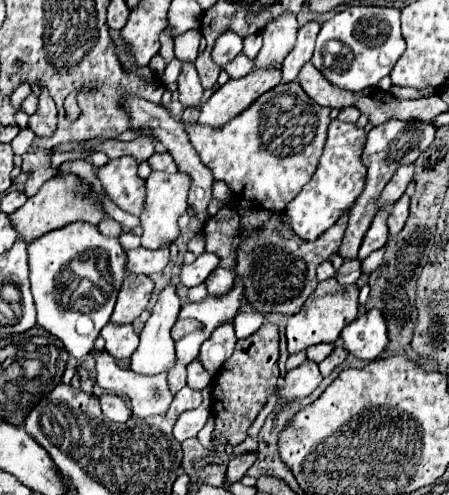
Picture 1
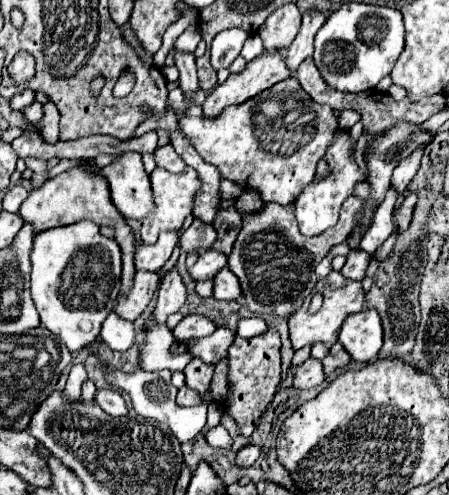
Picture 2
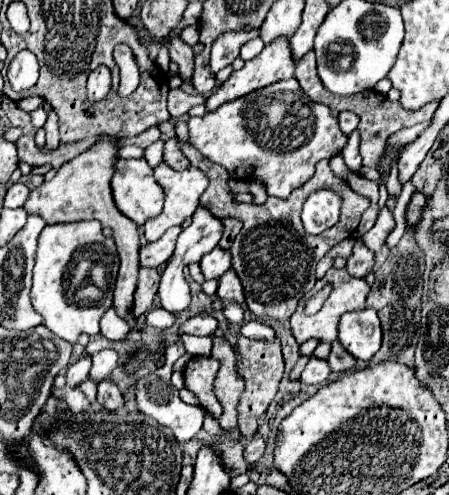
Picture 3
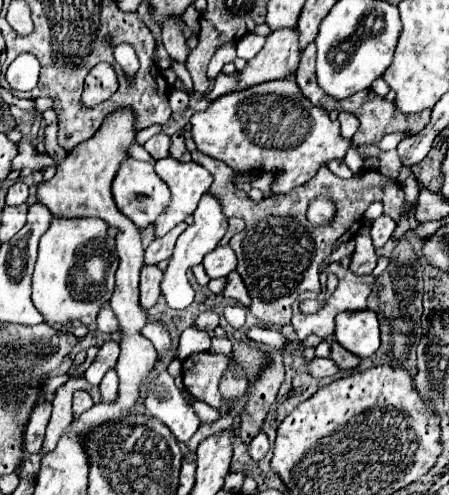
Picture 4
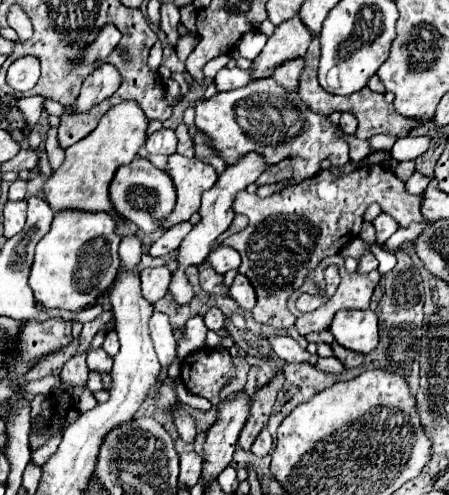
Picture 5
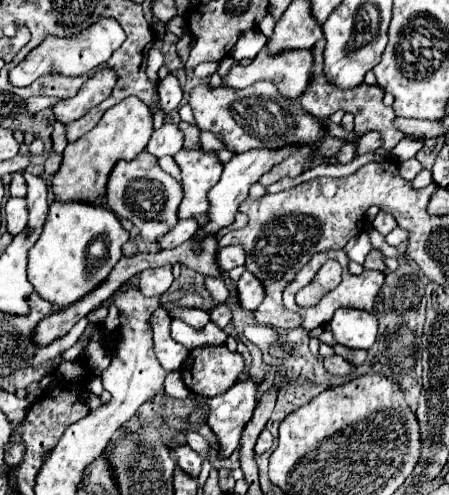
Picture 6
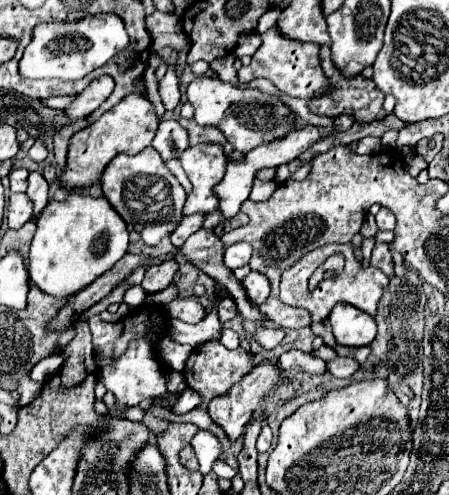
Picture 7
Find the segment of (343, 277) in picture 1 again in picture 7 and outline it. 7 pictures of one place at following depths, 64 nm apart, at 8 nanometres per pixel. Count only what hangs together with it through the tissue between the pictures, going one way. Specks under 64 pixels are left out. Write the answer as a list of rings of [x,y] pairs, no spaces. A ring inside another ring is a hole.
[[[376,242],[374,250],[372,250],[372,258],[370,264],[374,268],[380,268],[386,276],[394,276],[394,266],[392,266],[392,254],[390,254],[390,246]]]

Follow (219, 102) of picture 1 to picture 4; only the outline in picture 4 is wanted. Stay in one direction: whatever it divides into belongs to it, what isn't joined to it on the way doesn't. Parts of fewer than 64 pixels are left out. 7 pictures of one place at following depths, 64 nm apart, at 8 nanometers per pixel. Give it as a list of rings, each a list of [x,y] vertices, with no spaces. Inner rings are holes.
[[[276,30],[266,38],[264,48],[248,60],[244,70],[238,72],[238,84],[234,90],[246,90],[250,86],[282,80],[296,72],[300,62],[296,30]]]

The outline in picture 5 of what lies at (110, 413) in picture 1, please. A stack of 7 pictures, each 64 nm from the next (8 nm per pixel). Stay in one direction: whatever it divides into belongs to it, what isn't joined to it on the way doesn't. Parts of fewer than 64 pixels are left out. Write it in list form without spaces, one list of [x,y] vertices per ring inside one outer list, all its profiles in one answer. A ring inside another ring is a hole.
[[[100,347],[96,350],[87,351],[86,362],[89,370],[100,372],[102,382],[104,382],[104,390],[108,392],[108,388],[110,388],[111,384],[110,371],[113,366],[112,358]]]

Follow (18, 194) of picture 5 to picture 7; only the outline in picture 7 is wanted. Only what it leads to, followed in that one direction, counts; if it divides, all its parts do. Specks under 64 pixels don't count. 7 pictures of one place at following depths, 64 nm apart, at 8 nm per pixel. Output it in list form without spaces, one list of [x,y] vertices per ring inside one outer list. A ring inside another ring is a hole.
[[[14,168],[8,178],[10,178],[10,192],[26,192],[26,186],[28,186],[26,168]]]

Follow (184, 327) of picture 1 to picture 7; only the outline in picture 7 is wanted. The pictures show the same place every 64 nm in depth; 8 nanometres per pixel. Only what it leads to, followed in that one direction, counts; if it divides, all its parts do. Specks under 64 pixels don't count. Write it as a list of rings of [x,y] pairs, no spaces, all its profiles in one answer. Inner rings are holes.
[[[224,296],[224,298],[218,302],[216,312],[218,312],[218,318],[220,318],[222,324],[238,314],[238,312],[236,312],[236,304],[234,304],[234,300],[232,300],[230,296]]]

